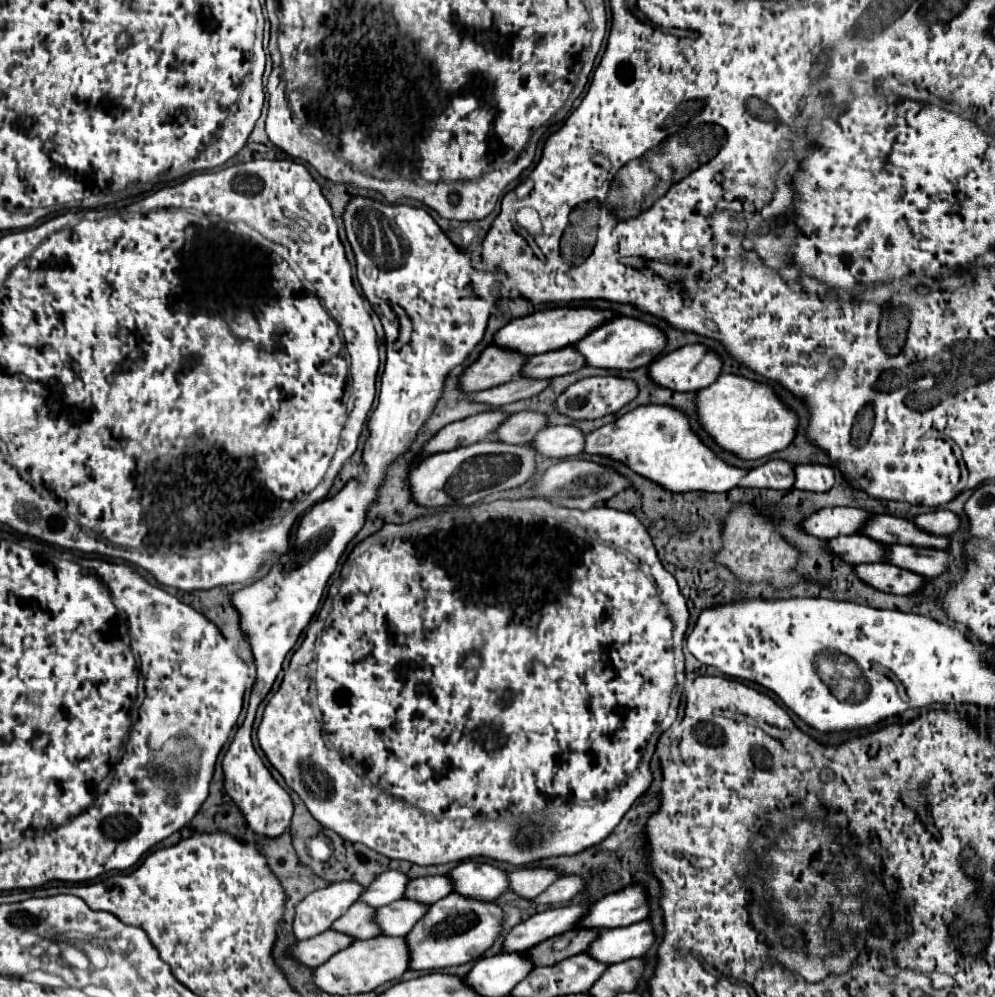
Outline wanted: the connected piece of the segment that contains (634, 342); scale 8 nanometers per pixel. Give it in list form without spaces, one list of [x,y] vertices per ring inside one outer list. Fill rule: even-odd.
[[[614,317],[606,321],[598,329],[594,329],[588,337],[576,343],[576,349],[586,357],[586,365],[602,367],[602,369],[638,369],[642,365],[652,363],[658,355],[662,355],[668,339],[654,323],[646,323],[634,317]]]

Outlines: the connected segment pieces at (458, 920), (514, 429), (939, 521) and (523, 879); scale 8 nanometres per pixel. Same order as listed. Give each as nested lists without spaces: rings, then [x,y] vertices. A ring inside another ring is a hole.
[[[450,893],[448,897],[430,905],[422,921],[418,921],[412,933],[406,935],[406,941],[412,949],[410,969],[432,971],[480,959],[484,951],[488,951],[494,945],[494,941],[502,935],[504,917],[506,917],[504,909],[494,901],[480,901],[458,893]]]
[[[520,411],[514,413],[500,429],[494,433],[494,439],[504,443],[530,443],[538,431],[546,429],[548,417],[538,411]]]
[[[938,509],[932,513],[924,513],[912,519],[920,529],[928,531],[928,533],[936,533],[936,535],[952,535],[960,529],[962,519],[948,509]]]
[[[518,867],[510,873],[510,889],[520,897],[534,899],[546,891],[560,875],[562,871],[554,867]]]

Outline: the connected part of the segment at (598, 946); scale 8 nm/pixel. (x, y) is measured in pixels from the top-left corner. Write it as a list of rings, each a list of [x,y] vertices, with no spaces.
[[[646,919],[640,923],[632,923],[628,927],[604,929],[586,953],[592,953],[592,957],[598,957],[604,963],[620,963],[632,957],[646,955],[654,943],[654,927]]]

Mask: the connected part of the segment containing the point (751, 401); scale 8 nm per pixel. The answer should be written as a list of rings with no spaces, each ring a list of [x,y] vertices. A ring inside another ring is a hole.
[[[720,375],[716,383],[712,383],[706,389],[700,389],[698,413],[700,413],[700,423],[714,437],[714,441],[720,447],[724,447],[726,451],[732,451],[742,459],[760,459],[760,457],[786,449],[794,441],[794,437],[798,433],[798,423],[800,423],[798,413],[794,409],[790,409],[768,383],[752,381],[742,375]]]

